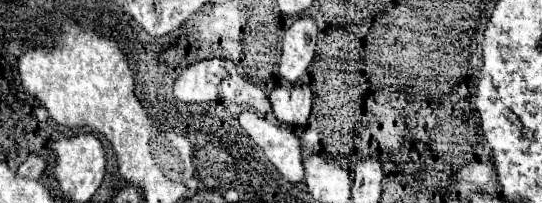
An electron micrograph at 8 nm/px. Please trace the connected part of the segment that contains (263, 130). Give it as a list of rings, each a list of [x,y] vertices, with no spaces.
[[[244,111],[238,117],[248,136],[264,150],[268,160],[290,182],[300,182],[304,176],[300,140],[292,130],[278,124],[270,124],[254,112]]]

